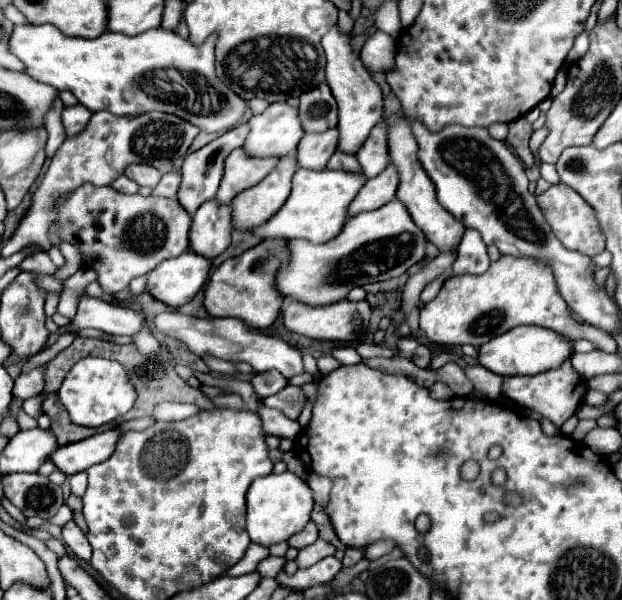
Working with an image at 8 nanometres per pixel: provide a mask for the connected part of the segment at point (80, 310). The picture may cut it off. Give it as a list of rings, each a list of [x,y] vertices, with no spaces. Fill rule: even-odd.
[[[81,295],[79,299],[79,307],[77,307],[77,315],[73,317],[69,327],[61,327],[63,331],[73,329],[73,331],[81,331],[87,327],[105,331],[109,335],[133,335],[141,329],[141,325],[145,323],[145,317],[131,311],[131,309],[123,309],[123,307],[115,307],[107,301],[95,299],[91,295]]]

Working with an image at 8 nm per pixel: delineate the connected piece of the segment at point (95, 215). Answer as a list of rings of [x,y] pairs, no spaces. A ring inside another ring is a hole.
[[[79,187],[67,203],[63,203],[63,215],[59,215],[59,229],[57,237],[67,243],[79,243],[81,253],[85,259],[93,259],[89,263],[91,269],[99,275],[99,285],[105,293],[115,295],[123,291],[131,279],[145,275],[153,271],[161,261],[169,257],[177,257],[189,247],[189,229],[191,229],[191,215],[179,205],[177,199],[165,199],[165,197],[143,197],[139,193],[135,195],[123,195],[115,193],[113,187]]]

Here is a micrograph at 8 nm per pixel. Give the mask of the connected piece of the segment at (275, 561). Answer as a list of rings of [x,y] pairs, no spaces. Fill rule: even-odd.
[[[269,555],[269,557],[265,557],[257,565],[257,571],[261,573],[261,577],[275,577],[279,573],[279,569],[283,569],[285,561],[287,561],[285,557],[273,557],[273,555]]]

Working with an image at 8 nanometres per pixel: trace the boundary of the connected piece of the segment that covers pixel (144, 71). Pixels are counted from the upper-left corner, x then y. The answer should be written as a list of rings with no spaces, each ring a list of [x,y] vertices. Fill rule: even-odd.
[[[27,23],[13,27],[9,51],[23,61],[25,73],[29,77],[39,83],[53,85],[59,91],[71,91],[79,99],[79,103],[91,111],[105,109],[115,115],[141,115],[149,111],[163,111],[179,115],[181,119],[187,119],[189,123],[209,133],[225,133],[241,121],[247,109],[247,103],[239,99],[233,91],[227,91],[227,85],[223,85],[215,75],[215,35],[211,35],[203,45],[197,47],[187,39],[179,37],[175,31],[163,31],[159,27],[135,37],[105,31],[95,39],[79,39],[65,37],[53,25]]]

